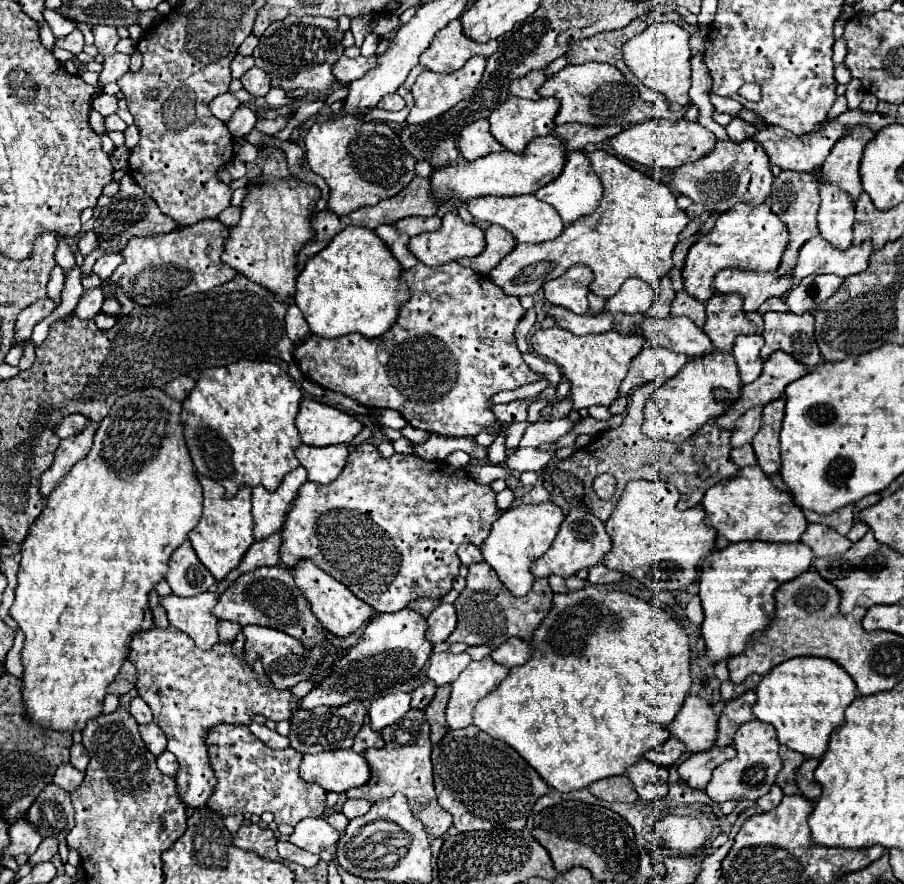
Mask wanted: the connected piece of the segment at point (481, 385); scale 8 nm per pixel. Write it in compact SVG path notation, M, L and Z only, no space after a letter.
M418 262L416 266L407 271L403 271L401 279L409 285L409 291L411 291L411 299L401 307L399 311L399 317L395 321L395 325L381 337L381 339L365 339L361 335L343 335L343 337L335 337L335 339L325 339L325 337L319 337L319 335L309 335L303 343L295 345L295 363L299 365L299 369L303 371L303 375L325 387L325 389L331 389L331 391L337 391L337 393L343 393L355 401L359 401L361 405L369 407L369 409L395 409L399 411L409 425L413 425L415 429L423 429L423 431L429 431L429 433L435 433L435 435L445 435L445 437L475 437L477 433L481 431L499 431L497 427L499 425L491 425L491 422L497 422L493 412L491 404L491 397L499 391L509 391L509 389L519 389L527 383L533 383L537 379L541 379L541 375L533 373L525 361L521 359L521 351L517 349L517 343L515 343L515 327L519 323L519 319L525 315L525 309L521 307L519 299L513 297L513 295L507 295L503 293L503 289L499 289L489 277L485 275L479 275L479 273L473 273L471 269L467 267L461 267L459 263L445 263L441 267L427 267L427 265Z

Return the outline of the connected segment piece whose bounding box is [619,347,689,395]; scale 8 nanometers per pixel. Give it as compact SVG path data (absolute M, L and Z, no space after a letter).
M643 347L641 353L631 361L629 375L623 379L619 393L629 395L631 389L641 387L649 381L667 381L685 365L687 359L687 355L673 353L669 349Z

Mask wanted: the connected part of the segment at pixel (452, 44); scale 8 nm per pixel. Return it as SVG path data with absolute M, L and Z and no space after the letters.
M459 19L451 21L445 29L441 29L429 49L421 55L421 65L425 65L429 71L435 73L453 73L461 69L471 57L483 55L491 57L497 51L499 43L473 43L463 33L463 25Z

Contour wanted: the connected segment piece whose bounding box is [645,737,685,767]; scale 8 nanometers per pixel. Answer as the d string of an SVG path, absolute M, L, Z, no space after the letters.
M669 737L667 743L651 749L645 757L659 763L659 765L663 765L663 767L671 767L671 765L675 765L675 761L681 757L683 751L685 751L685 745L679 739Z

